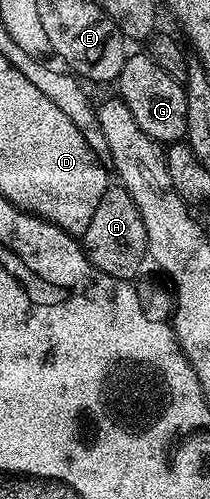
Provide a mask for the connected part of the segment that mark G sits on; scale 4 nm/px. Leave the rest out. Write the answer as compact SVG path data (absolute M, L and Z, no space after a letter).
M132 52L127 58L125 67L121 67L121 75L117 82L118 100L122 101L129 111L133 111L133 119L137 119L137 127L145 131L152 139L160 143L179 143L187 135L187 112L185 111L185 88L174 81L146 52Z

